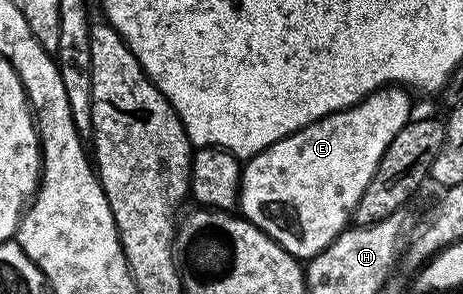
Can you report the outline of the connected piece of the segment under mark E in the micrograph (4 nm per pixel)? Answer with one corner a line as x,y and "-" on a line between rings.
382,86
357,104
277,140
277,144
260,154
252,154
246,159
239,180
237,206
242,217
281,244
294,258
310,260
320,254
342,230
348,229
365,188
369,188
369,180
373,180
389,144
393,144
393,136
411,121
410,96
402,86

